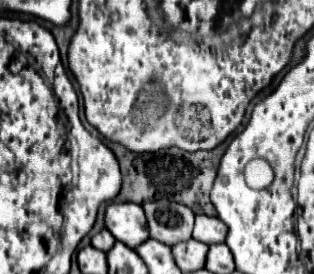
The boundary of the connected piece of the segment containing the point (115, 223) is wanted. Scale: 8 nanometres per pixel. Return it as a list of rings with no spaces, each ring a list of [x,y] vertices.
[[[132,202],[110,204],[106,208],[106,228],[118,242],[124,242],[128,248],[136,248],[140,242],[150,238],[144,210]]]

